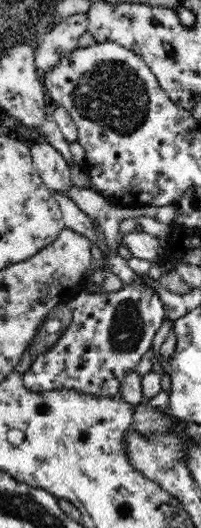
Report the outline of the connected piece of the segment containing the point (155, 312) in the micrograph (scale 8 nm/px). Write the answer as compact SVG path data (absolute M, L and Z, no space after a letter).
M135 284L115 294L103 292L91 296L83 290L77 292L67 306L73 310L71 326L61 334L53 348L33 360L31 370L23 374L25 386L37 394L79 390L101 398L121 396L123 378L135 372L143 356L153 348L155 334L167 314L163 302L145 286Z

